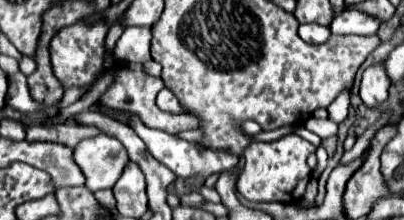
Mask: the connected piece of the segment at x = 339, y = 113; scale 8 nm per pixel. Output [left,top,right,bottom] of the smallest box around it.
[329,91,349,123]

